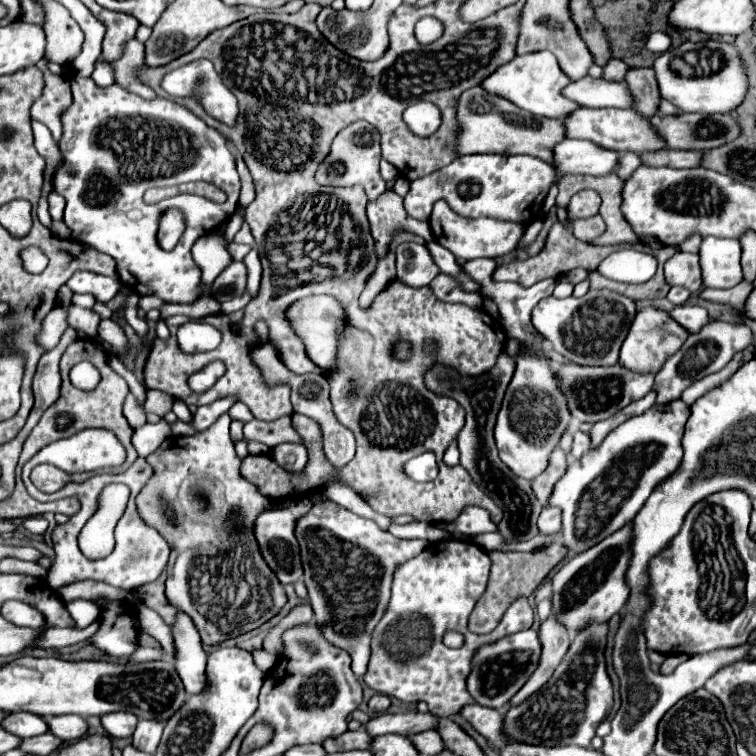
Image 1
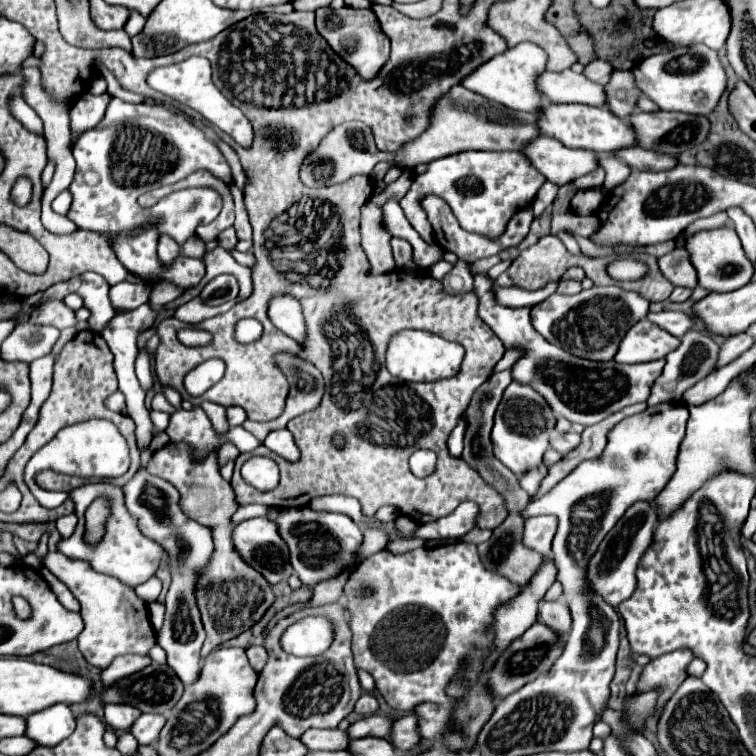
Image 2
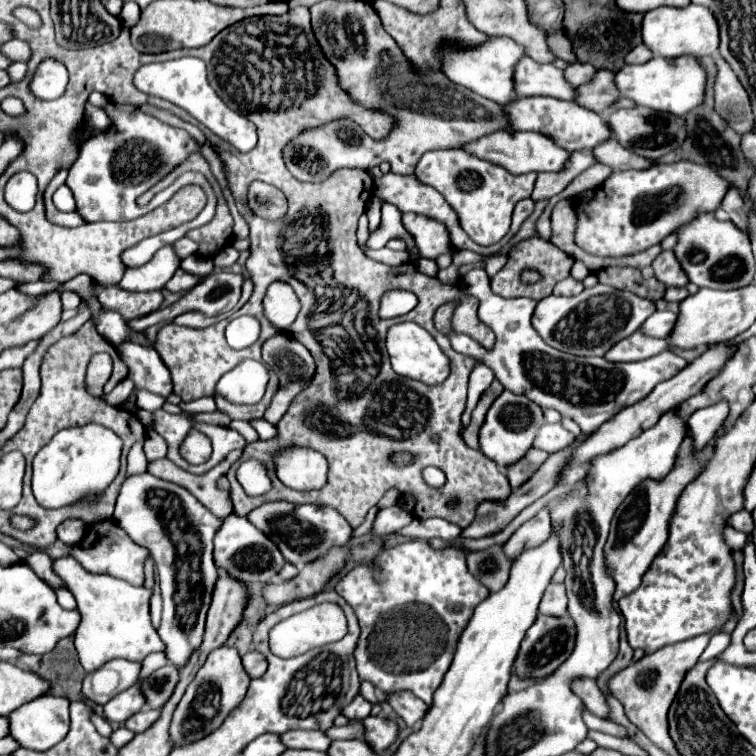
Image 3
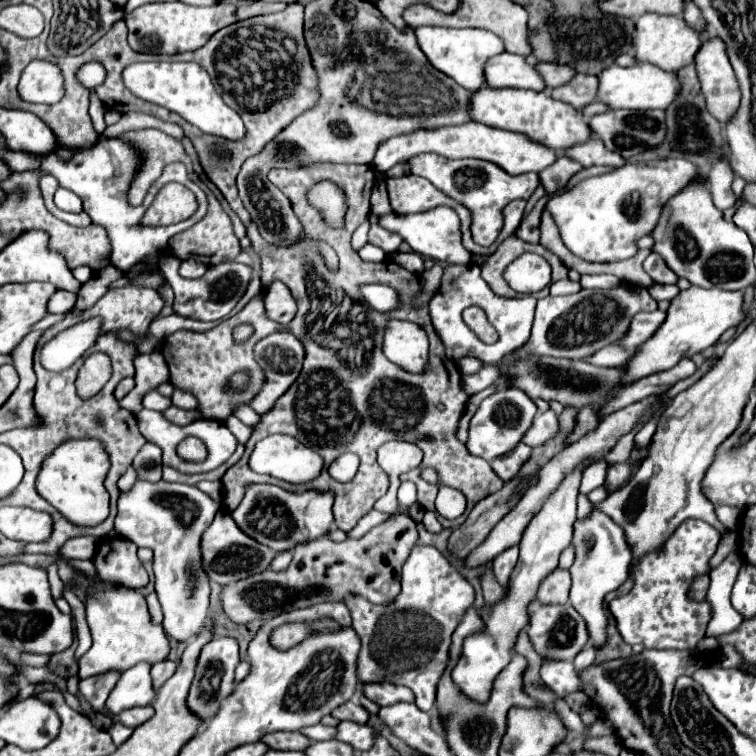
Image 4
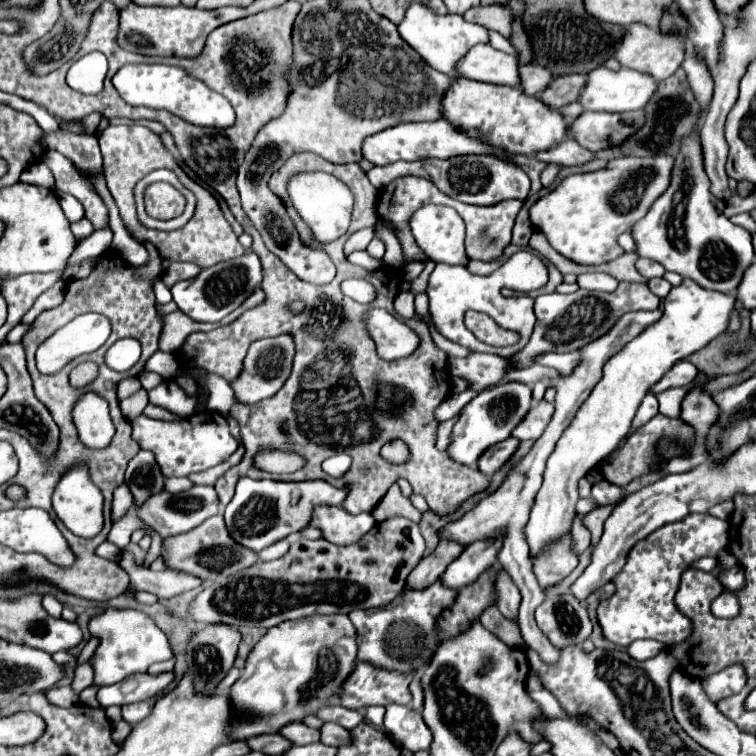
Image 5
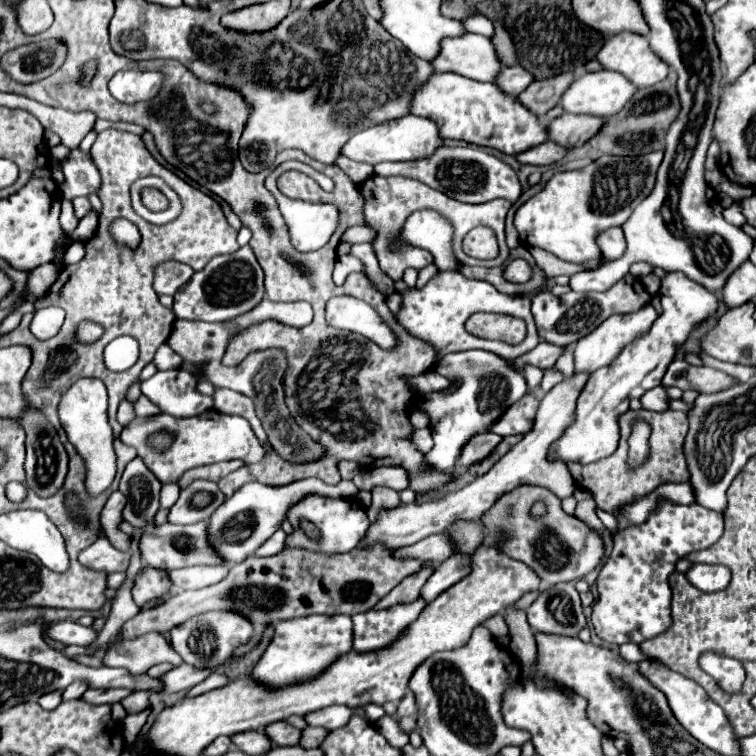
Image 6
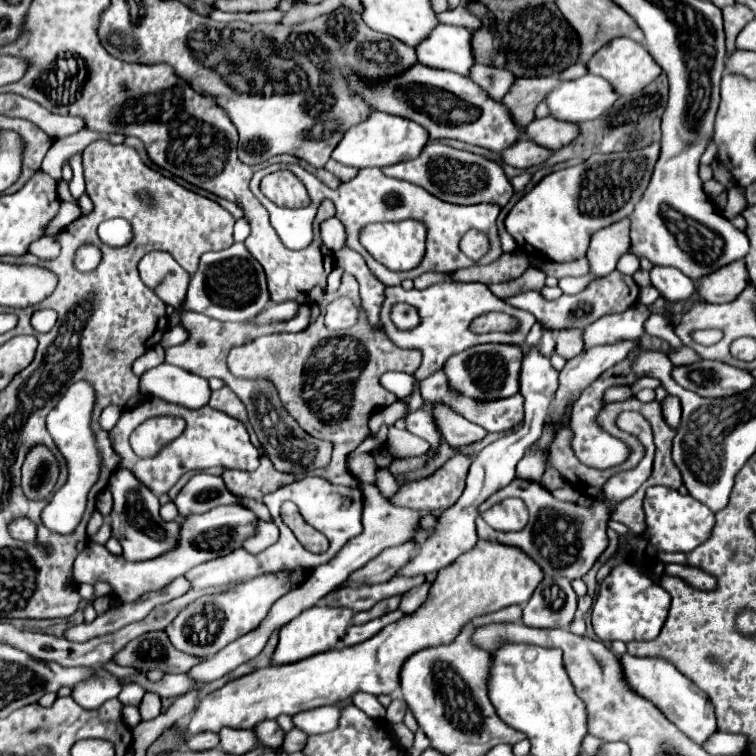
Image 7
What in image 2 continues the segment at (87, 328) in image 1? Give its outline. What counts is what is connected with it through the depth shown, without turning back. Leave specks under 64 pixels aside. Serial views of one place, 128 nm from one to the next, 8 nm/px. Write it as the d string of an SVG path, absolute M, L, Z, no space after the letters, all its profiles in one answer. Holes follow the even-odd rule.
M52 300L52 302L46 302L42 306L38 306L30 318L28 318L28 324L44 324L44 326L54 326L58 330L62 328L68 328L68 326L74 326L78 330L86 330L88 324L86 322L78 322L74 318L74 312L70 308L64 306L64 302L58 302L58 300Z

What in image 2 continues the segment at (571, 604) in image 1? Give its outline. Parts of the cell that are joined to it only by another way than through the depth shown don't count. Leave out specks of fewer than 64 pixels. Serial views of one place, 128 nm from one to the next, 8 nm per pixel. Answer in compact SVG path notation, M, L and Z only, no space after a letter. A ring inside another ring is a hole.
M638 500L634 502L624 516L616 522L616 526L606 534L606 538L602 540L602 544L598 546L598 552L592 556L590 564L588 564L588 580L592 584L592 588L596 592L600 592L604 596L604 600L608 600L608 604L612 604L614 608L628 600L634 590L636 590L636 570L640 564L640 558L644 556L644 552L650 548L652 538L654 538L654 526L658 524L658 516L656 516L656 506L652 502L646 500Z

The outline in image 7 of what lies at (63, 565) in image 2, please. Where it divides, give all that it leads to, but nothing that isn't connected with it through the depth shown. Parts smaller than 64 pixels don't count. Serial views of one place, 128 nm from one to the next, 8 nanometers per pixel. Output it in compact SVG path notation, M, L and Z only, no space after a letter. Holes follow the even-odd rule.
M146 632L132 642L128 642L116 656L114 662L120 666L132 666L140 672L162 670L170 672L178 668L178 672L190 672L196 664L204 662L200 656L190 656L172 646L166 632Z

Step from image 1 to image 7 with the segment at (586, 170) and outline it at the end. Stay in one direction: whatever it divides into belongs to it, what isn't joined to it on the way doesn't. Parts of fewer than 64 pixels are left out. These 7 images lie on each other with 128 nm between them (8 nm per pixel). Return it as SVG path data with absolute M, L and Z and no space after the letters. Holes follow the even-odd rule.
M370 112L366 120L346 130L344 138L334 148L332 158L344 166L354 166L354 168L366 168L366 166L386 168L416 158L420 154L420 148L424 148L426 142L428 142L428 132L420 128L416 122L404 120L400 116L384 114L384 112Z

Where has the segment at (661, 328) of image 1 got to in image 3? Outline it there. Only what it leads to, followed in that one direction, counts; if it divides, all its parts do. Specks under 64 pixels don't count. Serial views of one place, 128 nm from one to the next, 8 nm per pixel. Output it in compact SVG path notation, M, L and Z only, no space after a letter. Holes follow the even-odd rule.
M636 330L632 336L614 344L604 354L604 358L610 362L640 362L660 354L662 350L666 350L666 346L668 346L666 340L650 338L650 336L644 336L640 330Z

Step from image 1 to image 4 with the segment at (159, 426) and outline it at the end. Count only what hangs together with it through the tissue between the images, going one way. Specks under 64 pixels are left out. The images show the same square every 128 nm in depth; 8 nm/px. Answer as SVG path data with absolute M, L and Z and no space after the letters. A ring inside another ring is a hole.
M138 480L130 492L120 494L118 498L118 516L116 516L116 530L132 540L136 546L148 546L154 550L154 576L156 576L156 594L162 604L164 612L164 632L176 640L190 640L198 634L204 624L206 610L208 610L208 596L210 596L210 580L200 564L200 536L204 528L214 520L218 512L218 502L212 500L208 494L198 490L196 486L188 484L172 484L172 482L144 482Z

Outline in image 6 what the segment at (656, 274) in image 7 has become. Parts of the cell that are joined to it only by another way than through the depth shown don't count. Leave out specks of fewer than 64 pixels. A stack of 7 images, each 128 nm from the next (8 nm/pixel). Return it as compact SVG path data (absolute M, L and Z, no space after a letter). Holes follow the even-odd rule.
M668 272L662 278L658 296L662 302L662 314L656 318L650 332L644 338L628 344L610 366L598 368L584 386L576 406L576 422L552 446L552 452L556 452L564 462L574 460L580 464L590 464L612 456L620 438L618 414L628 410L628 400L640 398L646 390L660 386L662 376L674 358L676 346L684 344L690 330L718 308L718 298L682 272Z

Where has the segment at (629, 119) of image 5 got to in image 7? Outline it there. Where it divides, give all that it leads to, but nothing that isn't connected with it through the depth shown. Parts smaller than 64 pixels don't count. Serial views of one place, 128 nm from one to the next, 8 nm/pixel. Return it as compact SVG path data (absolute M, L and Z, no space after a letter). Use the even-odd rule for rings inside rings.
M546 116L540 120L532 120L524 128L524 134L538 146L544 146L548 150L558 150L576 138L576 128L578 128L576 124L568 124L552 116Z

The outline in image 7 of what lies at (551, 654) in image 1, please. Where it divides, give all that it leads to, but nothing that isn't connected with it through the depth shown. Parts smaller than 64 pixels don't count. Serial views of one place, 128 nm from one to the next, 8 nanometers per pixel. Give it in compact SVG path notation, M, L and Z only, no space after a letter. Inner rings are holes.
M625 411L618 416L618 428L626 430L626 432L630 432L634 436L638 436L640 442L646 448L646 456L642 458L642 462L636 468L620 472L620 474L614 474L602 486L602 494L596 496L590 506L582 506L582 504L576 504L576 502L560 502L542 484L514 478L506 488L498 490L496 494L492 494L486 502L482 502L478 506L478 518L476 518L478 538L492 540L492 542L504 542L504 544L522 548L552 578L560 578L560 576L564 576L568 580L582 578L592 568L592 564L596 562L596 558L608 546L606 530L608 530L608 520L610 520L616 504L620 504L622 500L626 500L628 496L632 496L648 480L648 476L652 472L652 460L654 460L656 448L653 441L653 432L647 420L639 412ZM510 496L512 498L522 498L522 502L526 504L526 508L530 512L530 520L518 532L498 532L498 530L490 528L482 520L482 512L488 510L488 508L492 508L496 502L500 502L504 498L510 498Z

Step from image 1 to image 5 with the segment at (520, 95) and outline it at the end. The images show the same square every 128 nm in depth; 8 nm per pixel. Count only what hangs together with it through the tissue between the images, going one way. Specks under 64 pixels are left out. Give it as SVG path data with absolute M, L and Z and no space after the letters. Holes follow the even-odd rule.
M412 2L408 8L406 8L406 14L404 14L404 20L398 24L398 34L402 36L402 40L406 44L410 44L420 56L422 60L456 78L456 62L460 56L464 56L464 52L468 52L468 48L472 48L474 44L478 42L488 42L488 32L486 28L478 26L478 24L470 24L466 22L460 14L446 14L446 16L440 16L436 14L432 8L428 8L426 4L422 2Z

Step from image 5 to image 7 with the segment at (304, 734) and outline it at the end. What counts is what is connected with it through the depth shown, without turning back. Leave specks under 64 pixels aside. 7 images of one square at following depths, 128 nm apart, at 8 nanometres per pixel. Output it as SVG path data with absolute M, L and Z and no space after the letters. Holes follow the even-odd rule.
M262 720L260 724L256 724L254 732L256 732L258 744L266 748L280 748L280 740L284 738L276 720Z

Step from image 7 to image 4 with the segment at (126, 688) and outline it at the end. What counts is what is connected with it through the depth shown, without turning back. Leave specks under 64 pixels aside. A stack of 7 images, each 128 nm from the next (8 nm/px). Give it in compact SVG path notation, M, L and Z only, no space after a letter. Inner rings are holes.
M136 706L136 708L128 708L124 712L120 712L118 720L130 728L140 726L142 722L146 722L148 718L154 716L154 708L152 706Z

